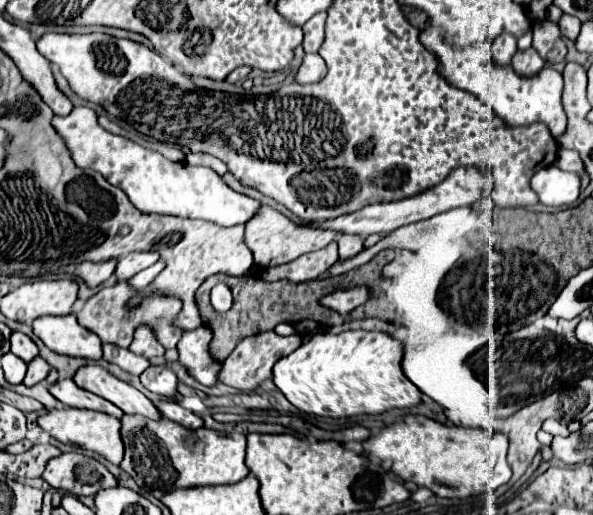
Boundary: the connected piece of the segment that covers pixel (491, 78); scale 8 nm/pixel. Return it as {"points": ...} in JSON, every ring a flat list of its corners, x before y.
{"points":[[428,28,426,32,420,34,420,42,430,48,430,52,436,54,440,60,440,74,450,80,452,86,460,86,462,90,472,92,474,96,482,96,488,100,488,104,494,108,494,112,508,124,508,126,530,126,536,122,544,122,550,130,556,130,556,136,566,132,566,112,562,106,562,90,564,90,564,80,562,74,544,68,544,72,536,74,534,78,522,78,512,72,512,68,496,68,500,66,510,66,512,56,517,51,517,40,511,34,502,34,492,44,492,54,490,54,490,44,482,42,476,46,468,48,454,48,444,42,440,32,436,28]]}

